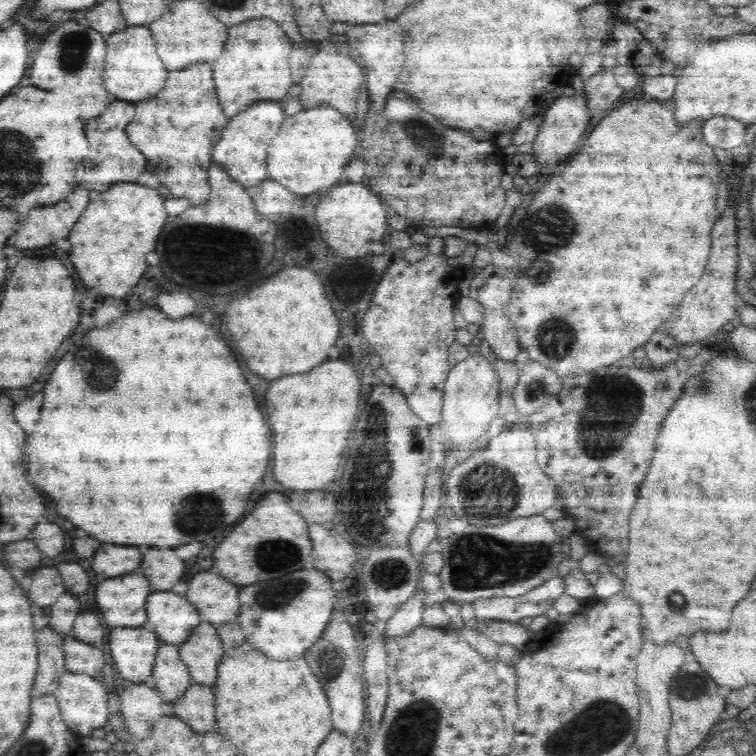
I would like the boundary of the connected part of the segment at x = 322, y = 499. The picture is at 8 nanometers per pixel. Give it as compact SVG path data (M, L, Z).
M292 490L290 500L292 500L292 508L304 516L308 526L332 520L336 516L336 498L330 492L324 492L324 490L314 490L314 492Z

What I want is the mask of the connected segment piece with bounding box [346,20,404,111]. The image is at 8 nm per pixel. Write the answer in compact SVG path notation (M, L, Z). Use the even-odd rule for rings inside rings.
M388 20L380 24L352 24L350 32L346 34L350 40L352 50L356 50L366 66L366 86L370 92L370 102L374 110L384 110L384 104L392 92L392 84L398 80L398 68L402 68L404 62L404 30L398 26L398 22Z

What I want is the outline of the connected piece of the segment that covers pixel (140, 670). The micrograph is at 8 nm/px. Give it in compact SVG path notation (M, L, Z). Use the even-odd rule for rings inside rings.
M117 627L110 629L113 666L120 676L133 683L144 683L153 672L156 652L160 645L157 635L143 627Z

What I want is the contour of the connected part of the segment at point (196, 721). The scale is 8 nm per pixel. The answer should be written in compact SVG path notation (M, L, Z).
M193 682L174 704L174 716L186 721L192 730L206 734L214 728L215 692L211 687Z

